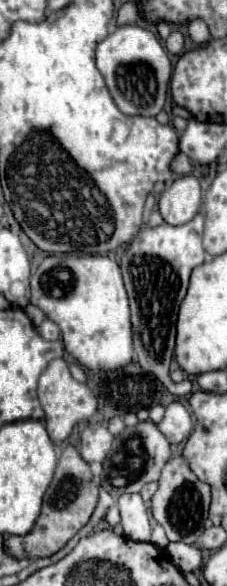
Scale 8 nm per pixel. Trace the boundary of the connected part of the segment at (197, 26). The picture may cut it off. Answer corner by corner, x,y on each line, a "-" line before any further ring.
200,19
192,21
192,23
188,25
188,37
190,37
192,43
196,43
196,45
206,43
206,41
210,39
210,33
208,33
208,27
204,25
204,21
200,21

